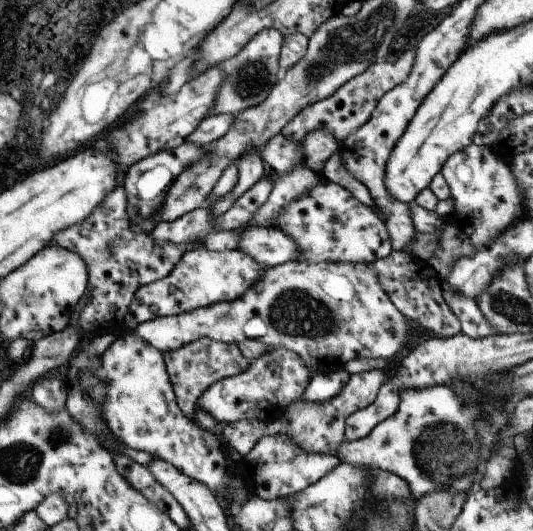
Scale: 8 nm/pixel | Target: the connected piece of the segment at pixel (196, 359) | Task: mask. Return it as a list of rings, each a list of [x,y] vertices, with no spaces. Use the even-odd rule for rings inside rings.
[[[196,338],[194,342],[180,346],[178,350],[168,350],[161,354],[170,385],[173,389],[173,397],[178,409],[183,416],[194,420],[194,412],[200,394],[206,388],[215,384],[222,378],[227,378],[244,372],[248,368],[249,360],[246,360],[234,344],[214,341],[210,338]]]

